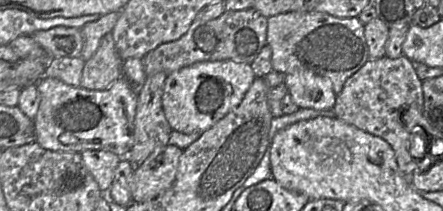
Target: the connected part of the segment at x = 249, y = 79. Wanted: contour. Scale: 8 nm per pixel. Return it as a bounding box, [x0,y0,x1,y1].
[162,61,256,132]

